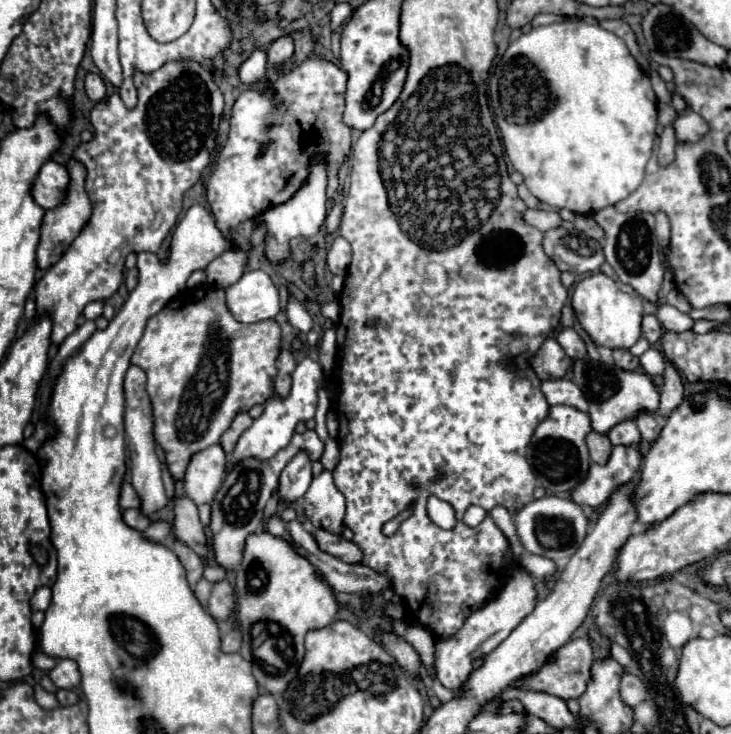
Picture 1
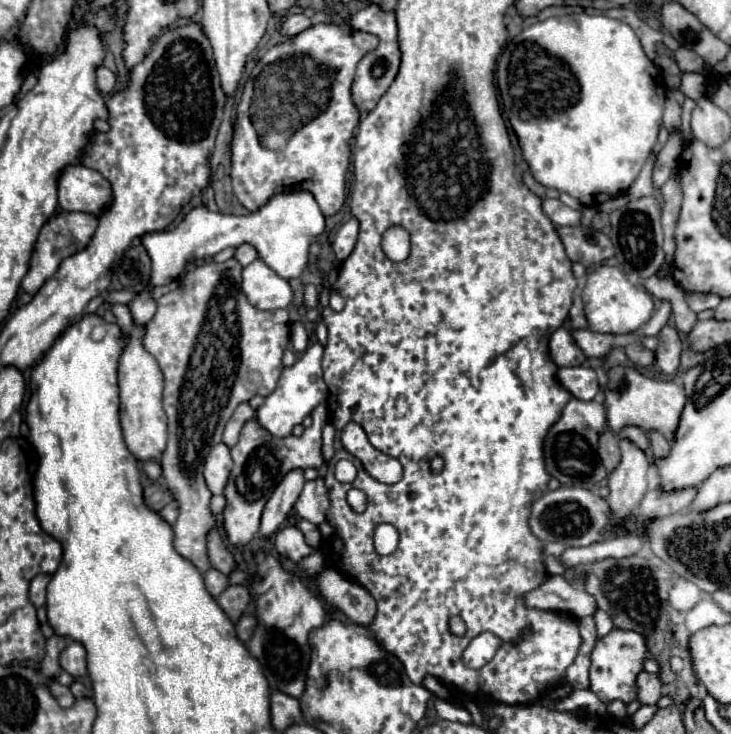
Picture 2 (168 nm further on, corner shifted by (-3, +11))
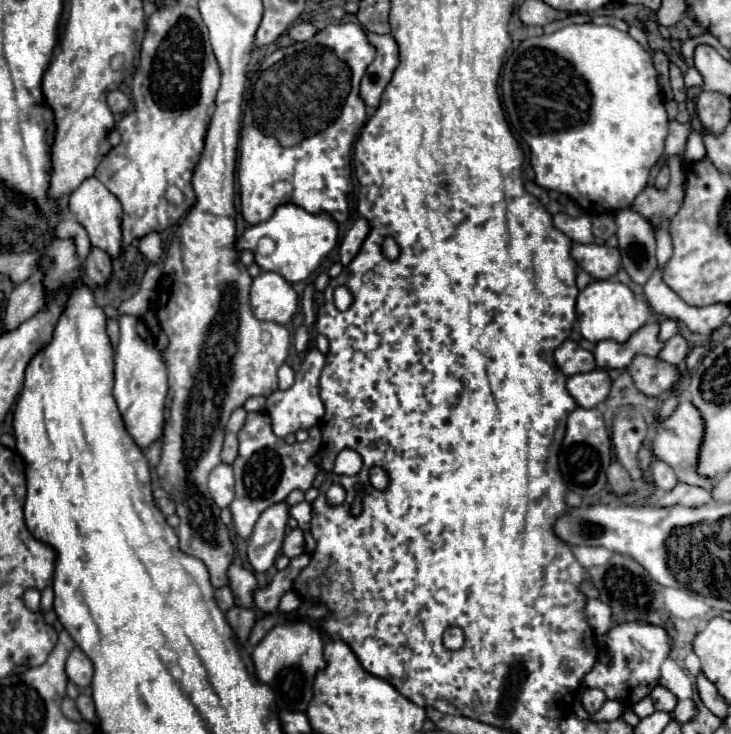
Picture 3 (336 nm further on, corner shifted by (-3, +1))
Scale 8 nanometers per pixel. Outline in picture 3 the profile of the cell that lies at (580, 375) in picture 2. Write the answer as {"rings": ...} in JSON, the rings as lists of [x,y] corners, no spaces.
{"rings":[[[594,369],[588,373],[578,373],[568,379],[568,391],[576,399],[576,403],[584,409],[592,409],[602,403],[610,393],[612,379],[608,371]]]}

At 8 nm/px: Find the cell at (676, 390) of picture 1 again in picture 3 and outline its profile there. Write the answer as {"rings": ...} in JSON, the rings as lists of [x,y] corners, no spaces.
{"rings":[[[674,335],[672,339],[666,341],[658,359],[666,361],[666,363],[672,363],[672,365],[680,365],[688,357],[688,351],[690,351],[688,341],[682,335]]]}

